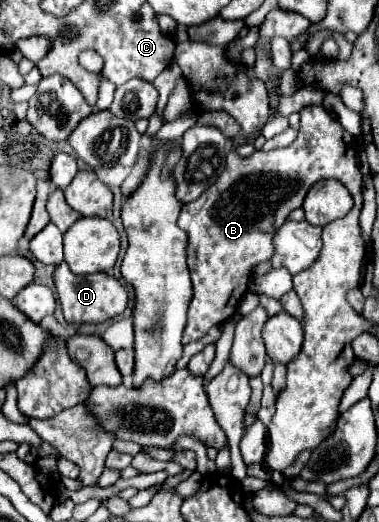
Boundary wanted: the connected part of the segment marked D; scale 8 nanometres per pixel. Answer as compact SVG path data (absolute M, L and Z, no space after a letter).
M61 263L53 273L53 281L63 307L63 315L69 323L103 323L107 319L121 315L127 307L127 299L129 299L127 289L123 287L121 281L117 281L109 273L75 275L65 263Z

